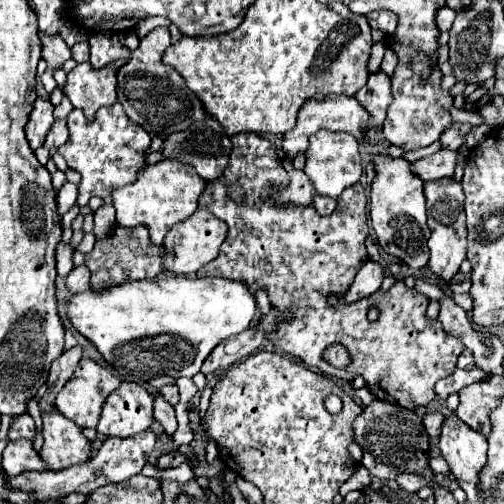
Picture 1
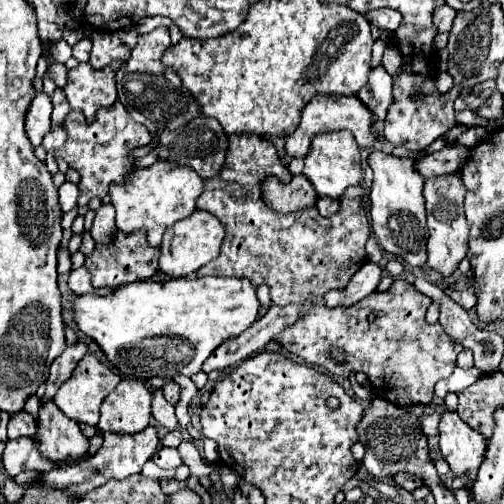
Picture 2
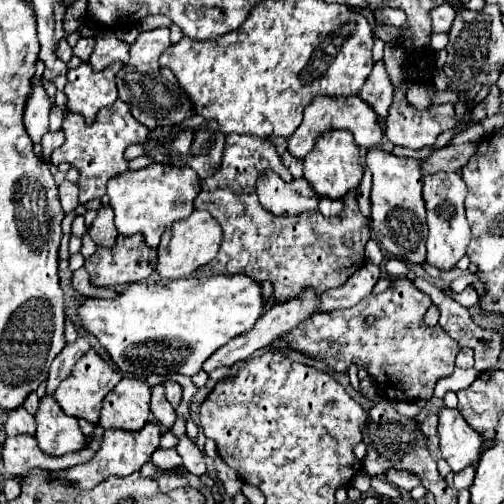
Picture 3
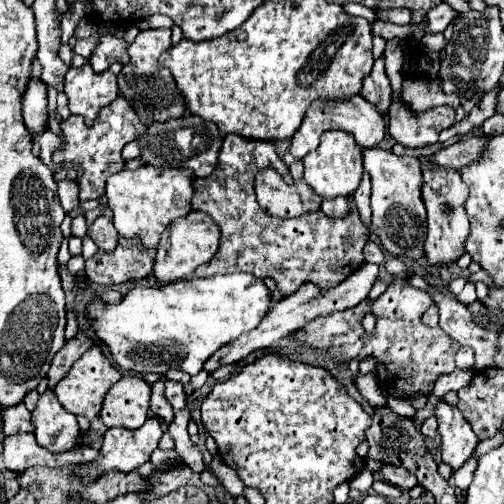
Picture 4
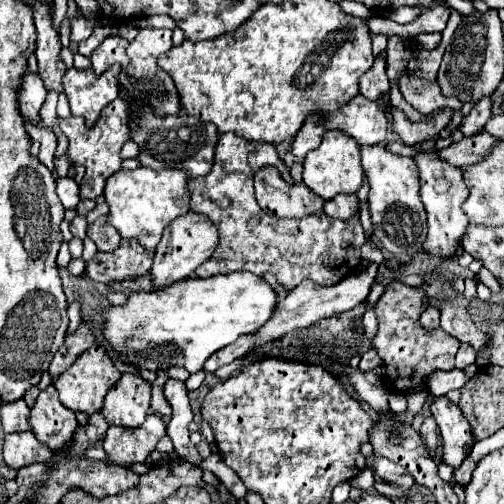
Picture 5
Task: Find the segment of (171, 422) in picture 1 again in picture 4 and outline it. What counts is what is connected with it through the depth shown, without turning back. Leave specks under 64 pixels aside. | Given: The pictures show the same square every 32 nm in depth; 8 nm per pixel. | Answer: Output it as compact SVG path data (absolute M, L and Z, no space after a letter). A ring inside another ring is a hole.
M164 378L158 380L152 386L152 400L150 400L150 410L156 418L160 418L164 424L172 422L172 406L164 398Z

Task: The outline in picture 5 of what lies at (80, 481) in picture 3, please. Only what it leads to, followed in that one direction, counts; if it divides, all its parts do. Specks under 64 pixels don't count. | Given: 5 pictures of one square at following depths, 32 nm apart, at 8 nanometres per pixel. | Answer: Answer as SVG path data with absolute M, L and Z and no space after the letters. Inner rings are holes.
M150 414L140 428L110 426L102 448L106 452L106 464L132 468L134 464L146 462L158 440L166 434L166 422L158 414Z

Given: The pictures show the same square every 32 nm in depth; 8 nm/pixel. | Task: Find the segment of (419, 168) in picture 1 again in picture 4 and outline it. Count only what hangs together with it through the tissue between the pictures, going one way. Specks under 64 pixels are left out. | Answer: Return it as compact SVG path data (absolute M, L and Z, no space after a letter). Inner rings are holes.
M480 136L480 138L470 138L446 148L440 148L436 154L432 154L432 164L434 166L442 166L442 168L452 168L452 170L460 170L462 166L470 164L472 160L476 160L476 156L480 156L480 152L484 150L488 142L488 136Z

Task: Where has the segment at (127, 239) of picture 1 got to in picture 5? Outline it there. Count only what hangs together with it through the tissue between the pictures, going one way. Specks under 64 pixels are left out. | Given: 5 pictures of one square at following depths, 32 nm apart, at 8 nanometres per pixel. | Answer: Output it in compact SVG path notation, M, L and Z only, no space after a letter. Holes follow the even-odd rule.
M122 240L120 246L110 252L96 252L92 260L86 262L86 274L102 284L122 282L128 278L138 278L150 272L154 250L146 250L138 240Z

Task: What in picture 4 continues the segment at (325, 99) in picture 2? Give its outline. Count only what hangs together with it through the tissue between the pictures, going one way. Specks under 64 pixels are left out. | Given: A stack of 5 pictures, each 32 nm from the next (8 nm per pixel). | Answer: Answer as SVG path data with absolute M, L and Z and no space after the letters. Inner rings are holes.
M352 96L348 100L336 100L336 104L328 104L328 100L318 100L308 108L308 116L304 116L304 124L296 130L296 136L290 140L290 154L298 160L302 160L310 150L314 150L320 142L322 132L326 130L344 130L350 132L356 138L356 144L362 148L374 148L380 144L386 136L386 120L384 116L372 106L368 100L362 100L360 96Z

